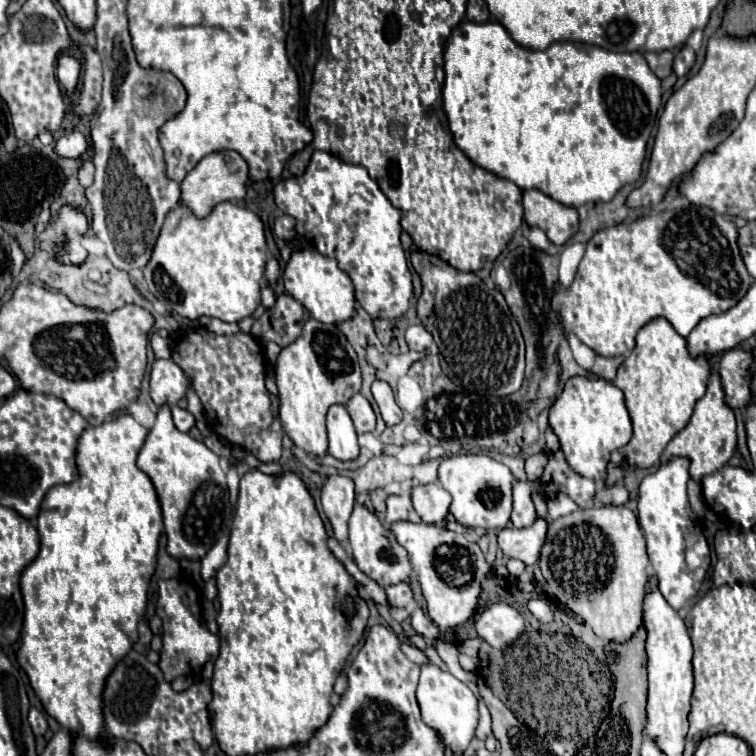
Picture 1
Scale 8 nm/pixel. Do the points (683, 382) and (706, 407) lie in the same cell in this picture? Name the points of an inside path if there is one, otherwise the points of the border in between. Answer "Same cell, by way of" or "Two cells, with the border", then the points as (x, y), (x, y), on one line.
Two cells, with the border (660, 463), (667, 444), (675, 437), (676, 433), (680, 432), (680, 429), (685, 428), (693, 415), (697, 400), (705, 395), (712, 365)

